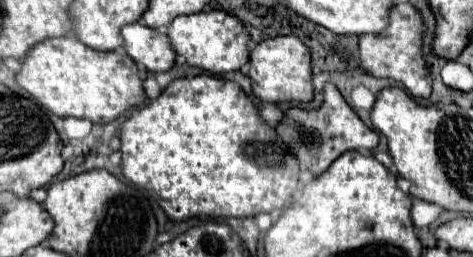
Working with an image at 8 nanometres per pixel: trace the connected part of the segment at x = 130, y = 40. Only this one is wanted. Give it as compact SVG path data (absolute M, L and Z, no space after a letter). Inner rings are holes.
M130 23L122 27L124 51L146 71L168 71L174 65L176 53L168 41L168 35L158 29L150 29L142 23Z

